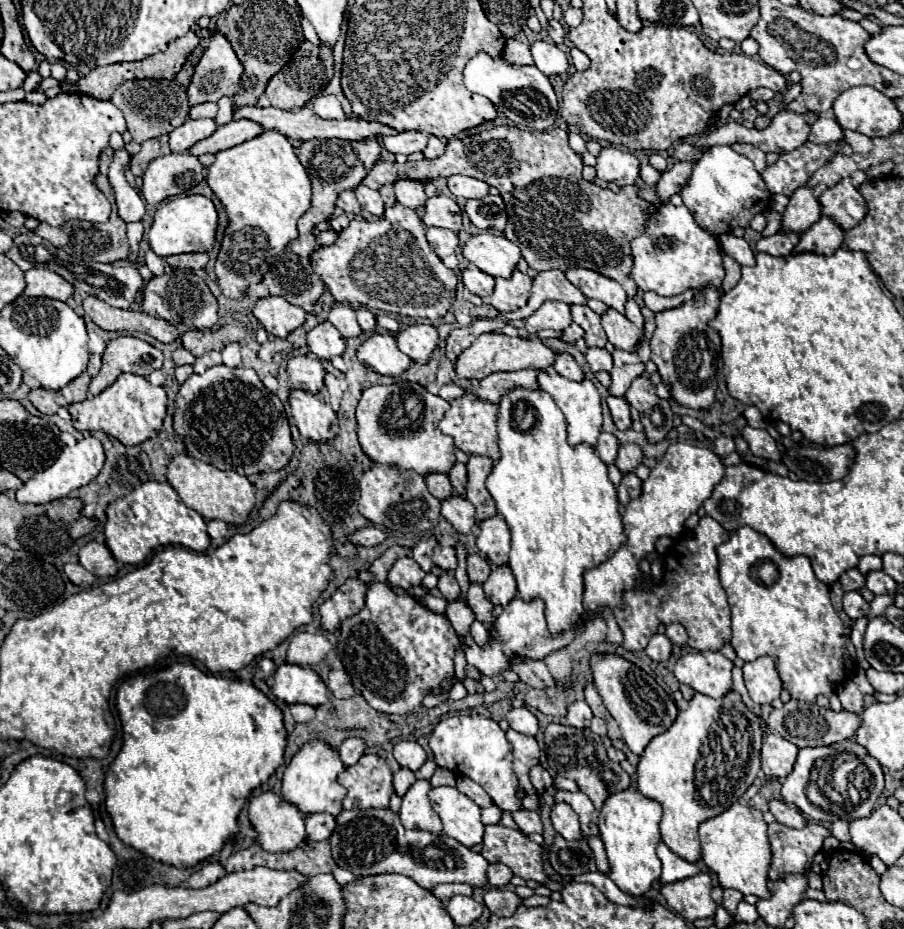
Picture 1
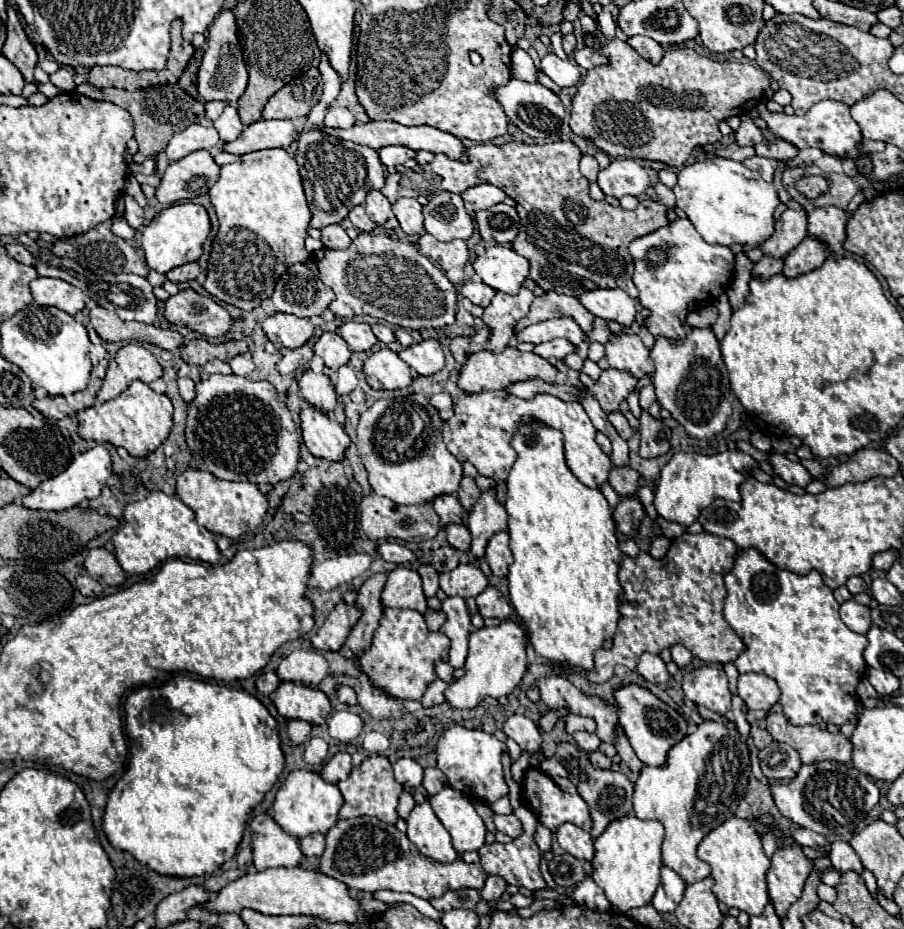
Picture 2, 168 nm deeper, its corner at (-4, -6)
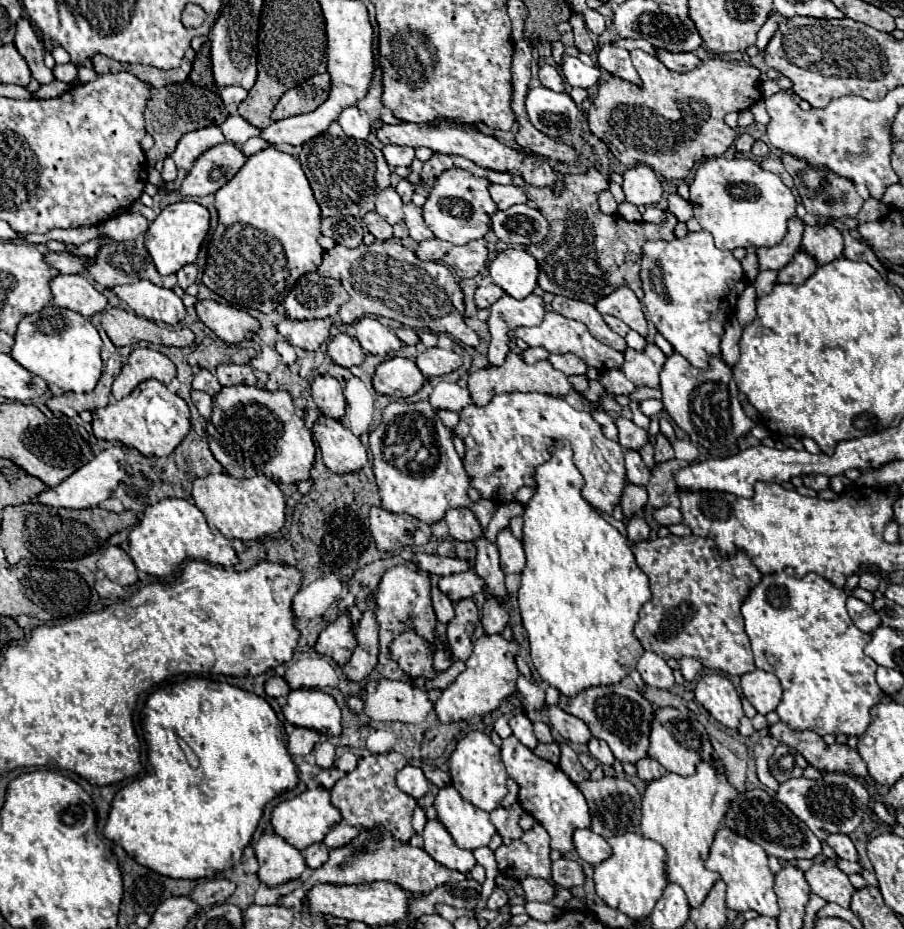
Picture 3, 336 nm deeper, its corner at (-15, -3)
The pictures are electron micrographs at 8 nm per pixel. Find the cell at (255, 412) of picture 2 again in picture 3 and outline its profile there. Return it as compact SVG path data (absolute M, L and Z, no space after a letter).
M239 383L239 387L223 387L213 395L213 413L207 423L207 441L213 457L223 465L225 473L235 479L265 475L275 483L299 483L309 479L309 471L315 461L313 435L297 415L291 395L283 389L267 391L257 385L243 387L243 383Z

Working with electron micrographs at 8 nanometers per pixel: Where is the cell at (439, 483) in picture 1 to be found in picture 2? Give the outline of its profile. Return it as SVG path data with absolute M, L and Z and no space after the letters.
M444 496L444 498L436 498L434 502L434 510L440 518L440 522L444 526L448 524L464 524L466 518L466 510L460 506L456 496Z

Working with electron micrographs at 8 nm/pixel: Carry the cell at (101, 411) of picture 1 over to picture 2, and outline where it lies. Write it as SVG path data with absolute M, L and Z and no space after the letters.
M136 380L132 382L126 392L110 402L102 402L100 406L90 406L78 412L78 434L84 440L94 442L110 442L112 446L122 446L128 450L130 456L144 458L154 452L170 434L172 430L172 402L166 394L156 394L148 384Z

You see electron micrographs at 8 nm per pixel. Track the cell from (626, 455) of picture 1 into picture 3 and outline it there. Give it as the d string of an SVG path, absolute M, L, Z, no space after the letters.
M627 483L627 487L623 489L623 495L621 495L621 507L623 507L625 517L631 517L637 511L641 511L645 503L647 503L645 487L635 487L635 483Z

